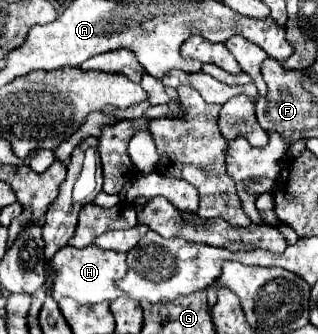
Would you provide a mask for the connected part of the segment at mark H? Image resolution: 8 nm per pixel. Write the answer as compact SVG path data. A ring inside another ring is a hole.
M95 244L79 250L73 246L65 246L61 248L61 252L57 252L53 256L53 260L49 260L49 270L53 272L53 280L47 282L47 290L49 294L59 300L63 296L71 296L75 298L79 304L95 304L95 302L113 302L117 296L121 296L121 290L117 290L115 280L123 278L127 272L125 266L125 254L121 252L105 252L101 248L97 248Z

